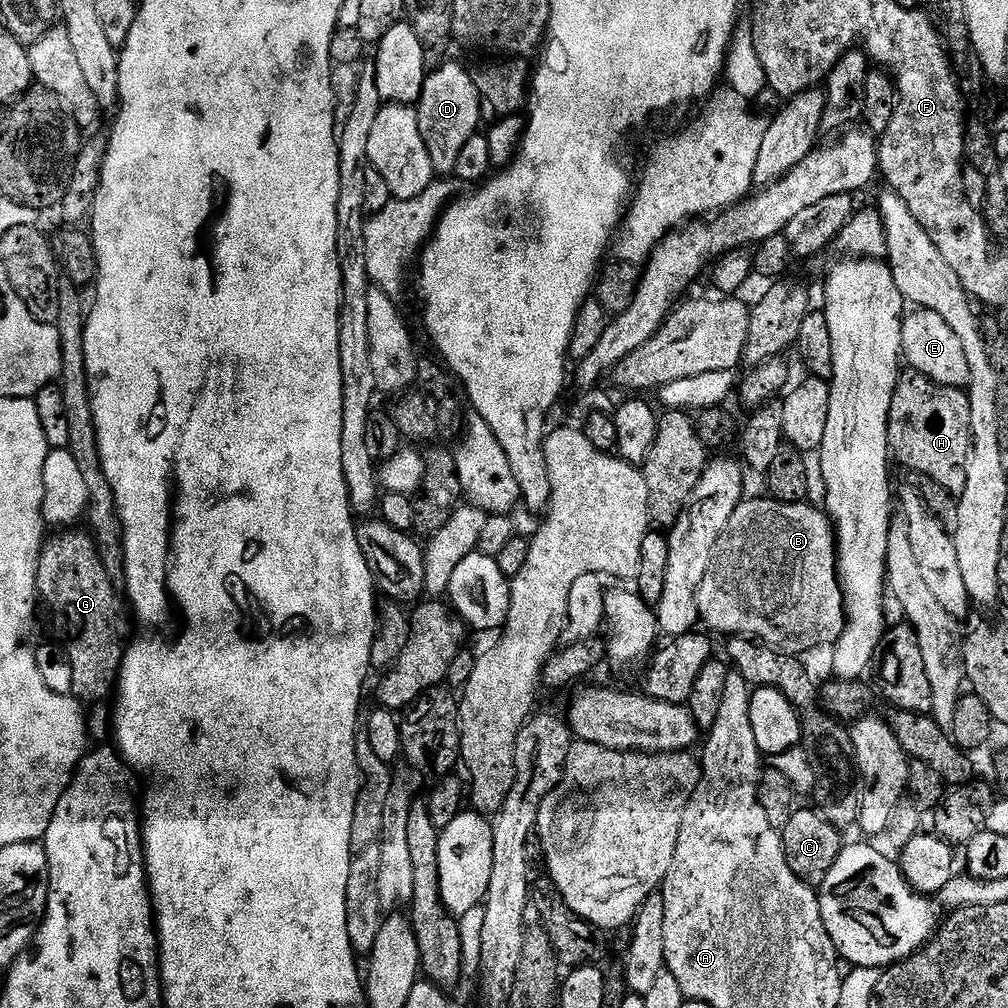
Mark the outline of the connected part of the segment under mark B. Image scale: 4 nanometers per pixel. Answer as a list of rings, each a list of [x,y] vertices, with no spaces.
[[[771,498],[740,501],[714,546],[706,578],[702,578],[702,586],[696,592],[699,623],[705,624],[709,633],[725,632],[728,638],[747,638],[788,656],[800,656],[819,644],[835,645],[846,623],[844,592],[836,571],[836,534],[831,519],[819,507],[810,505],[783,504]]]

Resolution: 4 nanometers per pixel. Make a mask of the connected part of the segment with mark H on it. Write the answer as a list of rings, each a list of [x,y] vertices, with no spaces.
[[[901,371],[894,398],[890,402],[888,447],[891,455],[895,459],[897,456],[912,474],[928,476],[951,496],[959,498],[966,489],[968,455],[972,450],[971,412],[967,391],[964,388],[947,388],[945,384],[935,384],[921,372]]]

